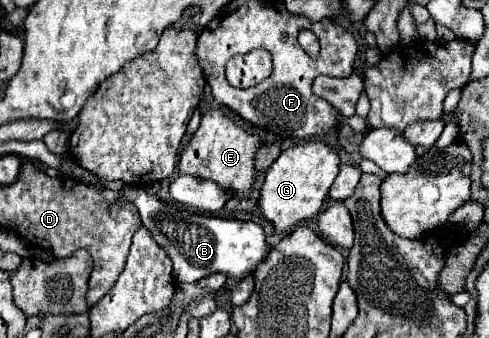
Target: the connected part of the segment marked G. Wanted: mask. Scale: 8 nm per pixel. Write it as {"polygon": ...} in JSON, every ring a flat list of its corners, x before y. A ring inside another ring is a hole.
{"polygon":[[323,140,297,142,271,164,259,194,259,210,273,224,277,234,291,230,295,224,317,216,327,198,333,180,339,174,339,154]]}

